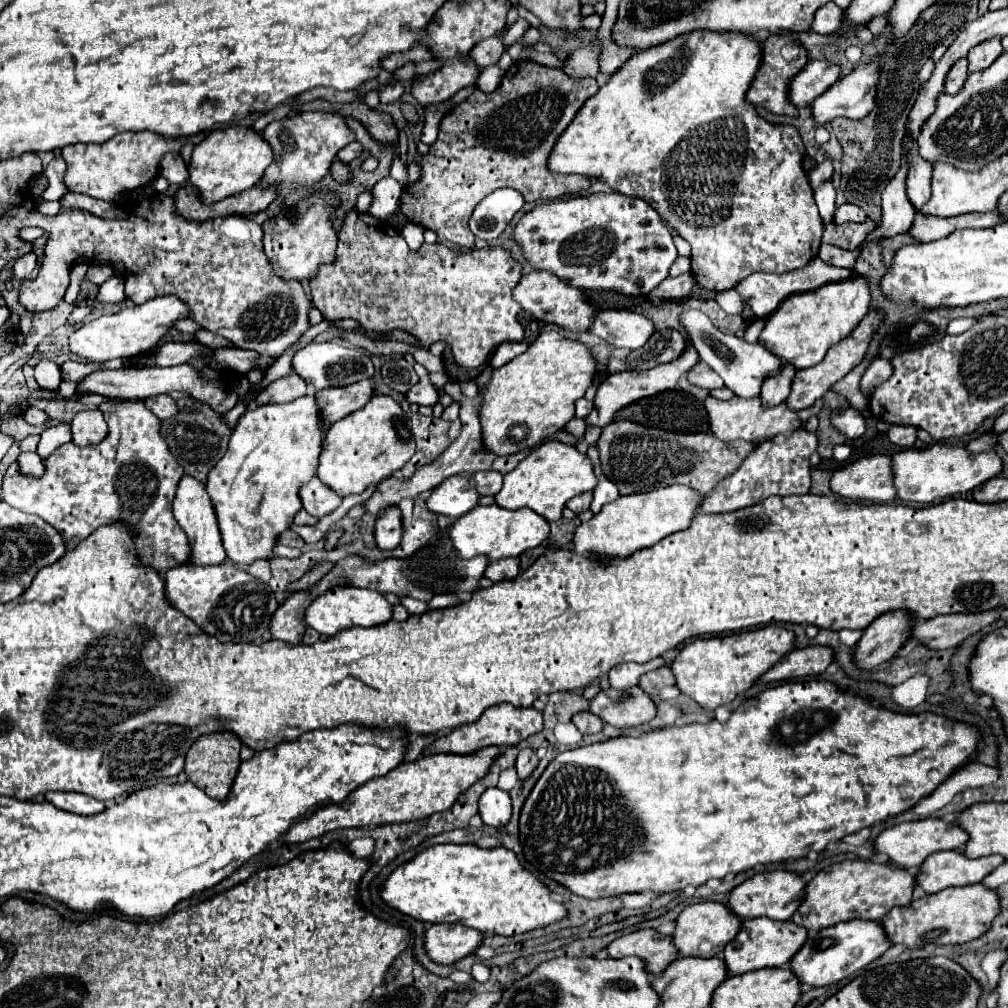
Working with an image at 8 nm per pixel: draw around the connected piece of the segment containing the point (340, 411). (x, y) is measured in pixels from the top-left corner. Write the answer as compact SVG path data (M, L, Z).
M359 381L355 385L345 387L331 387L315 393L319 405L319 419L321 429L327 431L333 423L343 419L345 415L361 409L373 395L371 381Z

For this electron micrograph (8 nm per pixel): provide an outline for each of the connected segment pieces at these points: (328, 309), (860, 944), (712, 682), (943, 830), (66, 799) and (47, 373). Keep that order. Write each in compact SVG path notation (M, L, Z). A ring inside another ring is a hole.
M349 211L343 223L343 229L339 231L339 245L335 259L331 263L325 263L319 267L317 275L311 279L311 301L313 305L323 313L325 319L345 319L351 317L359 321L361 329L365 331L379 331L387 333L393 329L405 329L411 335L415 335L421 341L421 349L413 349L405 343L393 343L393 341L371 341L363 335L355 335L355 339L347 339L349 343L357 347L365 347L367 351L375 355L387 355L387 353L413 353L415 361L423 363L429 359L425 357L425 349L433 345L435 341L445 341L455 361L461 367L483 367L485 361L491 357L491 353L503 343L503 341L521 341L523 339L523 327L517 319L521 307L513 299L513 289L521 281L521 265L515 263L513 255L503 247L485 247L485 249L471 249L471 251L455 251L443 243L423 243L421 249L411 251L401 235L401 231L393 229L387 221L375 219L367 213Z
M851 919L837 923L835 927L827 927L823 931L815 933L811 931L807 943L801 947L795 959L791 959L791 971L795 971L795 975L799 975L799 979L803 979L805 985L823 987L855 975L857 971L879 959L891 947L893 941L883 929L883 923L867 919Z
M767 625L755 631L695 639L677 655L671 671L675 673L681 693L689 695L703 709L713 711L751 689L759 681L759 677L765 675L773 665L777 665L791 649L795 649L795 633L785 627Z
M927 817L927 819L901 823L901 825L885 829L875 839L875 849L877 853L889 855L889 861L893 865L899 865L907 871L917 871L929 855L943 851L943 849L961 849L965 843L967 843L967 831L963 827L959 827L957 823L947 823L937 817Z
M47 791L45 799L51 801L55 807L71 813L81 813L81 815L95 815L105 809L105 803L87 797L83 793L63 793L63 791Z
M41 359L35 367L35 379L43 389L55 389L61 383L61 375L59 375L59 365L49 361L49 359Z

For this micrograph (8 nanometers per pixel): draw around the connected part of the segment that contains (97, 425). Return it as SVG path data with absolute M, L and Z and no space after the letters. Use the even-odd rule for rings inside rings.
M85 409L79 411L71 421L73 443L79 447L95 445L107 435L107 423L99 409Z

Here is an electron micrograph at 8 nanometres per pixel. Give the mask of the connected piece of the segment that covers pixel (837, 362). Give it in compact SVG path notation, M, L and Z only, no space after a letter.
M871 309L863 319L861 323L851 331L851 335L843 337L839 343L835 343L825 359L813 367L807 367L807 369L799 369L795 379L793 379L793 385L791 385L791 395L787 397L787 405L793 407L793 411L799 411L799 409L805 409L805 407L811 407L819 397L823 397L831 385L835 385L837 381L841 381L855 365L859 365L863 361L863 357L867 355L867 349L869 349L869 343L871 343L871 337L877 333L879 325L883 323L883 315L879 315L881 311L879 309Z

